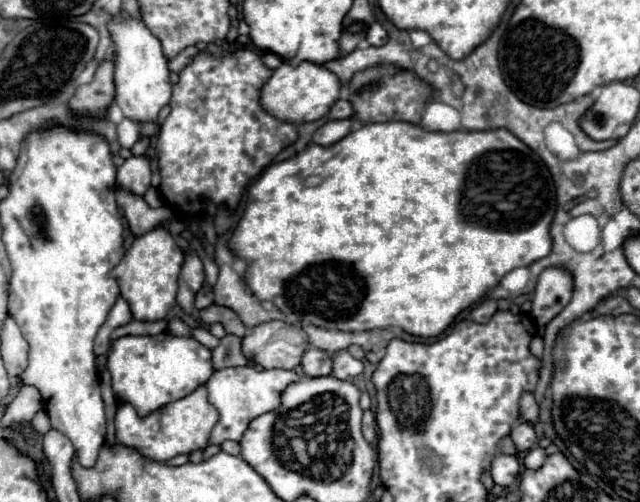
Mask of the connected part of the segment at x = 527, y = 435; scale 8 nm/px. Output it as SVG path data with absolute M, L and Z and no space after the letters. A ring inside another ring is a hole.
M520 421L512 427L512 433L510 433L514 445L518 451L528 451L536 445L536 433L534 433L534 427L526 421Z

